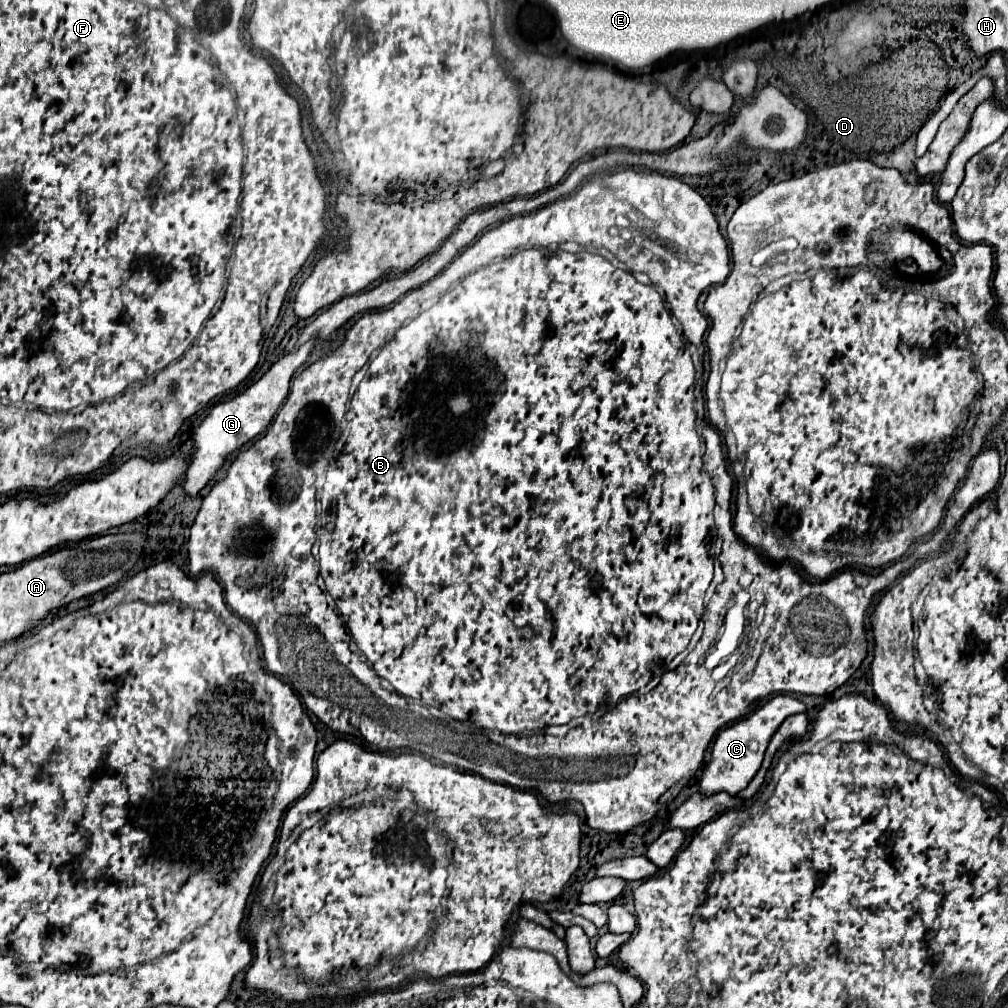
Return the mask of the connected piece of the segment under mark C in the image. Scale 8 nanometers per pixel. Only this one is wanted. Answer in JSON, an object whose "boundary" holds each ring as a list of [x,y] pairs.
{"boundary":[[[778,694],[772,700],[768,700],[758,712],[750,714],[748,718],[742,718],[740,722],[734,722],[732,726],[726,726],[716,736],[716,742],[712,744],[710,760],[700,778],[700,794],[710,796],[716,792],[730,792],[730,796],[734,796],[736,792],[744,790],[748,782],[754,778],[754,774],[758,772],[772,734],[788,716],[798,712],[806,712],[806,706],[800,700],[788,694]]]}

